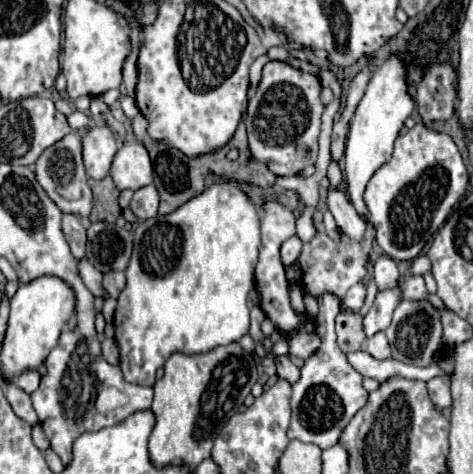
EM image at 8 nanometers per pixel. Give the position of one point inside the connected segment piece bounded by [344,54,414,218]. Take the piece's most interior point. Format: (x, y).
(386, 103)

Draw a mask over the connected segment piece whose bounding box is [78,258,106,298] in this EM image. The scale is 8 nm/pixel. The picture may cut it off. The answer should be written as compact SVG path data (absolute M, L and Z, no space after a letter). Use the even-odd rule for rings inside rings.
M88 258L78 260L78 272L80 272L86 288L88 288L94 296L104 296L104 298L106 298L106 292L102 290L102 274L96 272L96 268L92 268L92 264L90 264Z

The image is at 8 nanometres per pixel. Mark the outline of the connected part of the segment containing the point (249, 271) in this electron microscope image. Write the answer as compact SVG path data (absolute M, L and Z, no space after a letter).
M216 182L208 186L202 194L194 196L174 212L166 216L156 216L152 220L144 220L134 230L134 252L130 258L130 264L126 268L126 288L118 296L118 316L114 314L114 328L116 328L116 344L120 348L120 368L128 382L142 384L142 386L154 386L156 382L156 370L168 360L172 352L184 352L184 354L198 354L208 352L216 346L230 344L240 340L250 326L250 310L248 310L248 292L254 286L254 266L258 260L258 246L260 246L260 216L256 206L250 202L248 194L240 190L234 182Z

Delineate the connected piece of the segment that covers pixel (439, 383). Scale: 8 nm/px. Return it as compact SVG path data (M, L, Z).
M438 376L428 380L428 394L436 408L450 408L452 406L452 394L450 394L450 378Z

